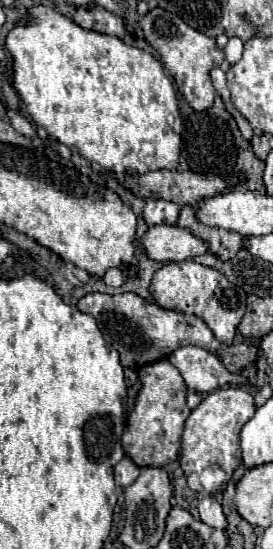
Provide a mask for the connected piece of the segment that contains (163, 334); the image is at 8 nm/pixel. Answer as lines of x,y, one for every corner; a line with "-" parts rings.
91,292
83,298
79,298
77,308
85,314
91,314
99,322
99,330
103,332
105,340
119,352
123,366
129,368
143,368
149,362
163,360
167,358
173,350
181,346
199,346
215,356
221,358
225,368
233,374
249,368
257,360
257,348
251,344
221,344
213,332
205,326
205,322
197,316
187,316
175,310
165,310
157,306
155,302
147,302
137,294
123,292
117,296
111,294
101,294
101,292

